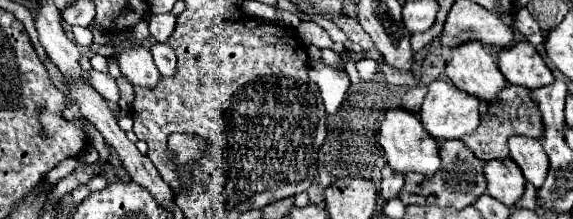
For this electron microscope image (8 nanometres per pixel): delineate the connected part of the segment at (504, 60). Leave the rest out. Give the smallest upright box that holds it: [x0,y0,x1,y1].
[498,43,554,89]

